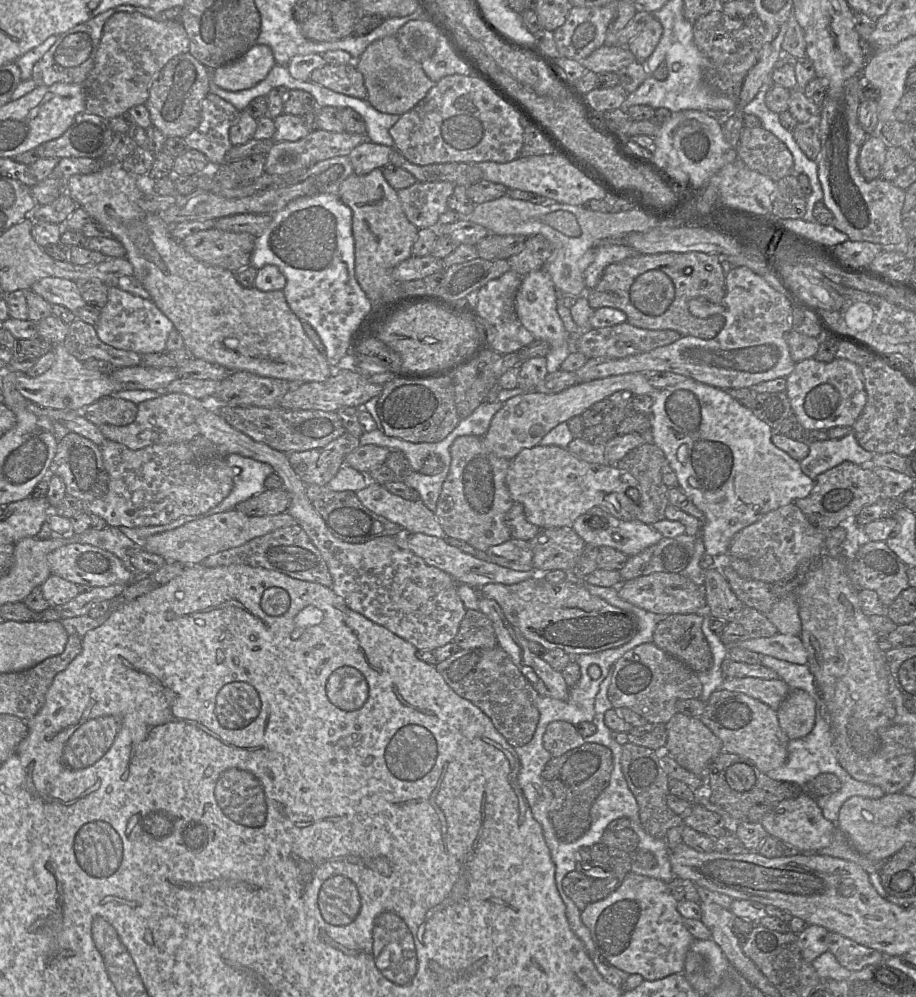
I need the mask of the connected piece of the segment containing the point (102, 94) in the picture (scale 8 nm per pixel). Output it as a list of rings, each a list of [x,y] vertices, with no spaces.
[[[115,13],[104,25],[94,66],[83,84],[85,111],[109,120],[128,112],[131,107],[145,104],[151,83],[162,68],[175,56],[187,52],[189,52],[189,37],[180,20],[158,21],[140,13]]]

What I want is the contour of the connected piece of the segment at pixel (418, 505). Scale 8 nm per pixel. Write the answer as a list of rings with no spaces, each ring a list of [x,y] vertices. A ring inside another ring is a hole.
[[[370,482],[355,493],[366,508],[398,524],[405,533],[423,533],[444,540],[447,538],[434,512],[421,500],[406,500],[376,482]]]

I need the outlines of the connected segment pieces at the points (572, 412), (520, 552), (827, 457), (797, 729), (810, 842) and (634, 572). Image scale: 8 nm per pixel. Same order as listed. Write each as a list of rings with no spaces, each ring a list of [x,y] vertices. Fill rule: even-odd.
[[[635,372],[578,383],[556,394],[535,391],[523,393],[508,399],[494,415],[483,442],[497,457],[512,460],[521,450],[539,445],[544,436],[560,423],[581,416],[594,403],[621,390],[628,390],[634,395],[649,395],[652,398],[656,396],[656,391],[659,391],[649,383],[645,373]]]
[[[511,538],[500,545],[490,547],[485,552],[478,551],[476,557],[515,571],[534,570],[529,541]]]
[[[852,431],[840,439],[826,439],[809,443],[809,454],[800,461],[803,473],[813,481],[825,471],[843,461],[860,466],[870,465],[874,453],[863,449]]]
[[[791,689],[776,711],[778,722],[790,740],[807,736],[814,728],[816,702],[806,691]]]
[[[806,794],[781,801],[771,812],[764,816],[761,824],[769,835],[782,840],[803,854],[818,853],[821,849],[828,847],[832,843],[836,826],[835,823],[823,816],[815,799]]]
[[[687,533],[674,538],[663,537],[658,543],[629,557],[626,564],[619,571],[622,582],[655,572],[681,573],[692,558],[696,537]]]

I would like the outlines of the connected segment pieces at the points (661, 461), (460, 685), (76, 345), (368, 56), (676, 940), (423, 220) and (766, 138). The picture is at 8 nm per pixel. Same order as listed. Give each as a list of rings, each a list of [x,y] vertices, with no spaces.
[[[643,443],[627,453],[615,466],[629,472],[638,482],[636,519],[652,525],[665,518],[669,488],[663,483],[662,468],[667,463],[654,443]]]
[[[501,647],[460,649],[438,662],[435,668],[455,693],[469,700],[491,719],[510,746],[518,748],[531,741],[539,721],[536,705],[539,694]]]
[[[79,318],[69,324],[63,344],[67,351],[81,362],[88,359],[104,360],[116,369],[141,363],[140,354],[103,343],[97,335],[95,326]]]
[[[386,36],[372,42],[354,63],[364,78],[366,100],[377,111],[385,114],[401,116],[409,112],[436,84],[425,74],[420,62],[400,49],[396,36]]]
[[[630,871],[613,893],[588,904],[581,912],[581,919],[590,930],[593,941],[605,961],[628,974],[639,974],[645,980],[655,981],[683,972],[686,954],[695,940],[684,925],[684,918],[677,910],[677,903],[667,883]]]
[[[416,182],[399,190],[407,219],[418,229],[436,228],[440,215],[448,209],[448,199],[455,186],[451,182]]]
[[[762,126],[743,127],[736,151],[747,167],[775,182],[794,173],[793,156],[787,146]]]

